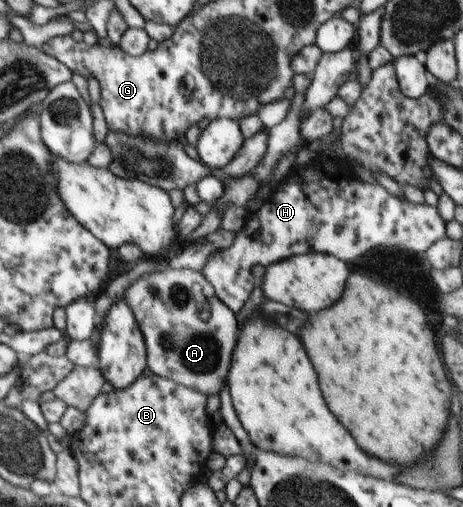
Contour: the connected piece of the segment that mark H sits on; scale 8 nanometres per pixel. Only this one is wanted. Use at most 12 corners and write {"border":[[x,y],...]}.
{"border":[[297,167],[201,273],[237,314],[251,268],[426,252],[438,208]]}

